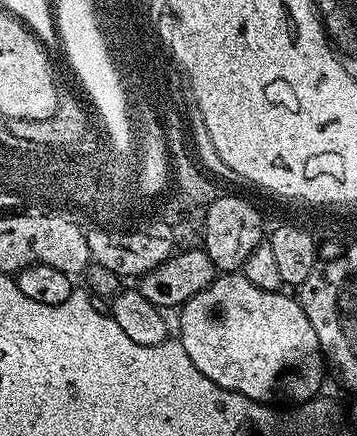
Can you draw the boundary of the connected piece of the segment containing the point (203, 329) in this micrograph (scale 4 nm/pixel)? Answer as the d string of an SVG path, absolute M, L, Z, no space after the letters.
M241 273L218 274L213 283L207 285L207 289L195 293L195 297L188 299L179 311L179 314L181 314L181 335L179 335L179 341L183 345L187 357L191 357L195 369L199 369L199 373L203 373L211 381L215 381L215 385L219 385L223 389L234 391L240 395L246 395L249 399L256 399L258 401L277 401L273 399L297 399L293 401L312 400L316 396L313 394L321 387L321 367L323 368L321 346L315 337L315 329L311 325L311 321L301 307L300 302L294 296L292 299L291 296L285 294L281 291L259 289L259 285L251 285L251 281L247 281L244 274Z

